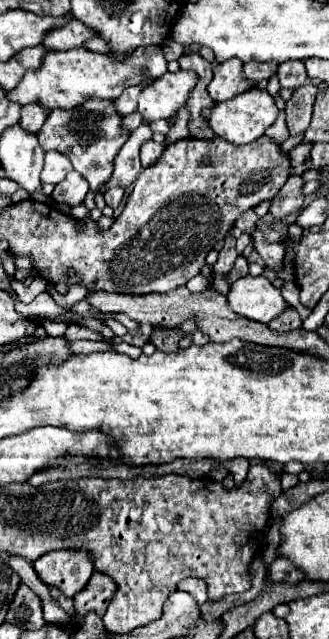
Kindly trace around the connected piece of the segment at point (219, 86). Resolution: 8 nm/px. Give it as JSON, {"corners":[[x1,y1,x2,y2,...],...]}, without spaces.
{"corners":[[228,60,224,64,218,64,214,68,214,78,208,84,208,94,214,102,222,102,228,98,234,98,236,94,252,88,254,82,248,82,242,74,242,62,240,60]]}

